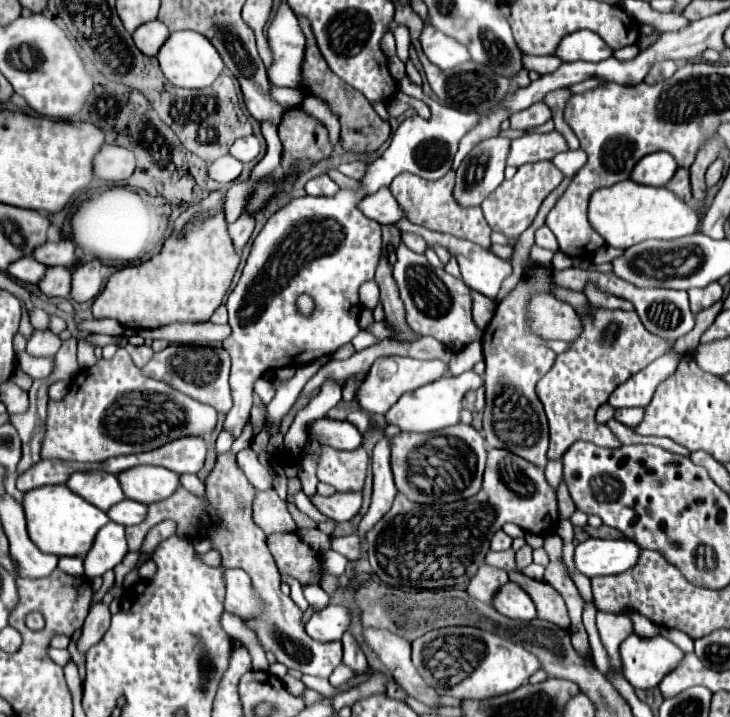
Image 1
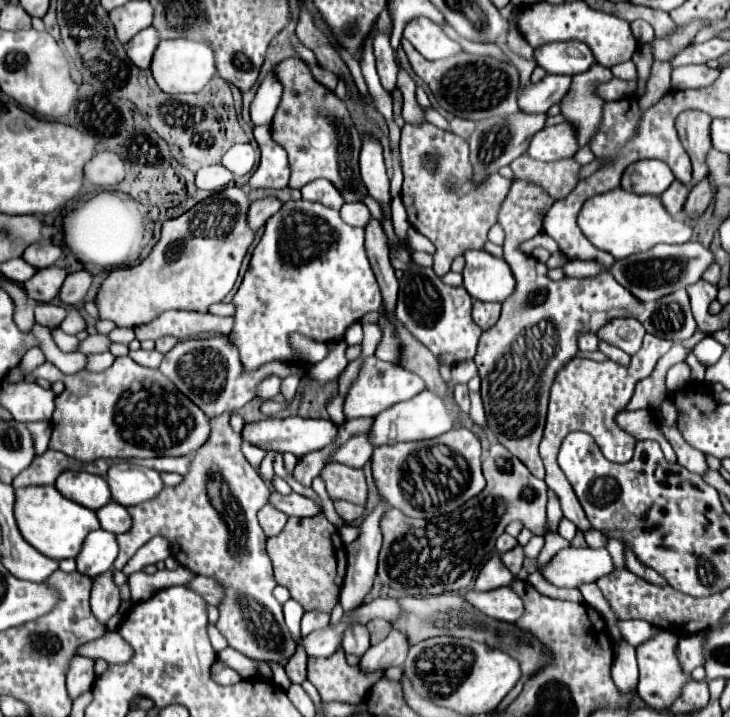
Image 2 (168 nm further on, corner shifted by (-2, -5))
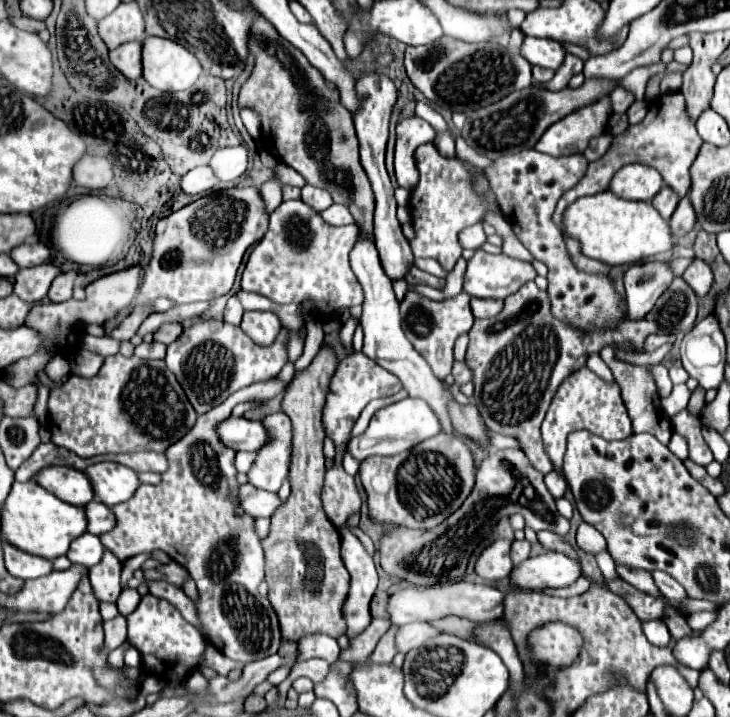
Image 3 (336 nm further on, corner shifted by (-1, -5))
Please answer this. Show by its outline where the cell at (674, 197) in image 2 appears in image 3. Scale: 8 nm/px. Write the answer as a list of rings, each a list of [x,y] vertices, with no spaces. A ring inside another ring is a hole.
[[[664,186],[656,196],[654,196],[654,200],[652,200],[652,204],[654,204],[654,208],[662,214],[662,218],[670,218],[672,216],[672,212],[676,210],[676,206],[678,206],[678,194],[670,188],[670,186]]]

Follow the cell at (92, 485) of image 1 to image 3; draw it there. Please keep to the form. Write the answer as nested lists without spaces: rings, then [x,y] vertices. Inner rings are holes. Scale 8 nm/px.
[[[48,466],[34,478],[42,488],[58,496],[60,500],[76,506],[86,506],[94,500],[94,490],[84,472],[66,466]]]

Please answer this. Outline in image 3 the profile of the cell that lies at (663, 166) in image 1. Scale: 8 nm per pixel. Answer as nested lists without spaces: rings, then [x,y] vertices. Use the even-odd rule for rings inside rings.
[[[628,164],[620,172],[614,174],[610,192],[626,200],[652,200],[664,180],[656,168],[648,168],[644,164]]]

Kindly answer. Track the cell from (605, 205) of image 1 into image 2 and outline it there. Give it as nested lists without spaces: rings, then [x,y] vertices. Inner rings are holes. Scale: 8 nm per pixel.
[[[621,188],[589,198],[577,216],[577,224],[585,234],[585,238],[595,248],[609,252],[615,260],[651,250],[661,242],[683,244],[683,242],[689,242],[691,238],[691,226],[685,220],[673,218],[669,212],[665,212],[657,196],[637,196]]]

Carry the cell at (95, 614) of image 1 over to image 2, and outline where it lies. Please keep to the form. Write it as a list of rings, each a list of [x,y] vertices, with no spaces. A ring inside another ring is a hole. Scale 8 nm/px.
[[[113,568],[105,574],[99,574],[93,578],[93,590],[91,590],[91,610],[99,622],[107,622],[121,604],[119,586],[113,582]]]

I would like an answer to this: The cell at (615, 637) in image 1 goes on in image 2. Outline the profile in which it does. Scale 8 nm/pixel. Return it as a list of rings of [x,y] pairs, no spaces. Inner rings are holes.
[[[625,620],[625,622],[619,622],[619,628],[621,628],[623,638],[631,642],[631,646],[639,646],[641,642],[647,642],[659,632],[653,624],[645,620]]]

